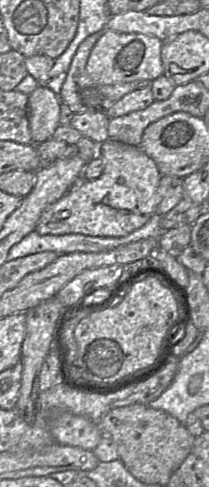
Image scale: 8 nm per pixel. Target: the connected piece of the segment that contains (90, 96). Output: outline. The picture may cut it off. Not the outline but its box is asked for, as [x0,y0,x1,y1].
[59,26,151,113]

